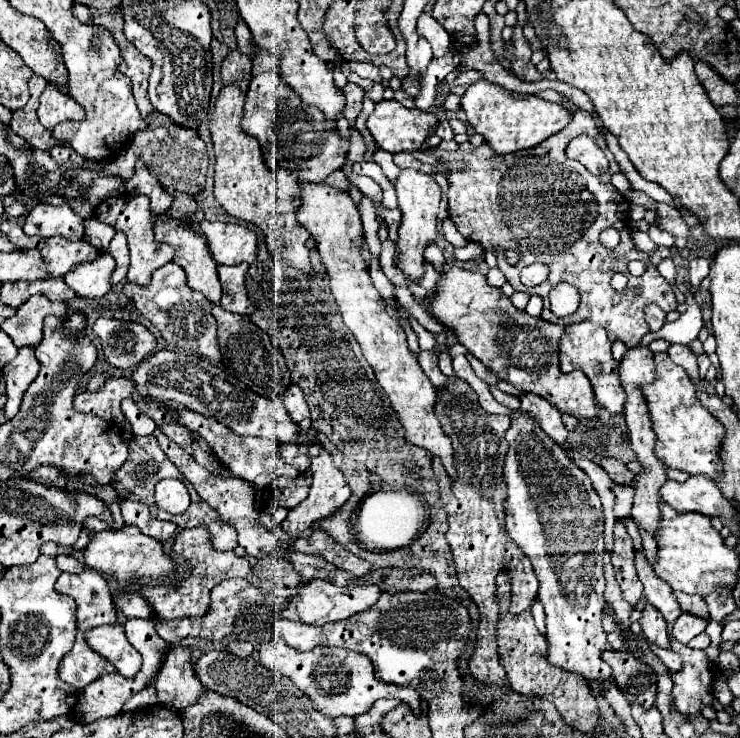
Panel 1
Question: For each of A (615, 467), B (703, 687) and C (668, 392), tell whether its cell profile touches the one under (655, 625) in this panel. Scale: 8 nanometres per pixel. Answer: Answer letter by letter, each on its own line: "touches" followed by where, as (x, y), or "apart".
A: apart
B: touches (669, 641)
C: apart

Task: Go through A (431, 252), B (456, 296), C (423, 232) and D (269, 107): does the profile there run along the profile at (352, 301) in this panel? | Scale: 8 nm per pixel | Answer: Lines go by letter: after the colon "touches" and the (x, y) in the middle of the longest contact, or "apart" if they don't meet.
A: apart
B: apart
C: apart
D: touches (312, 181)

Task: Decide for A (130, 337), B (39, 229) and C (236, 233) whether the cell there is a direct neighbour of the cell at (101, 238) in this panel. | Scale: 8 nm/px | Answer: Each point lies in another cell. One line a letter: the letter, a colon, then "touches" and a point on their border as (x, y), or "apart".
A: apart
B: touches (84, 228)
C: apart

